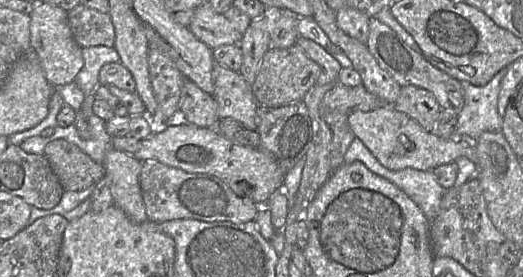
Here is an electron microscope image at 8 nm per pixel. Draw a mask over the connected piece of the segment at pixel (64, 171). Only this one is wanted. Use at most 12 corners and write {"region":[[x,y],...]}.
{"region":[[50,141],[43,156],[65,191],[105,176],[77,145]]}

